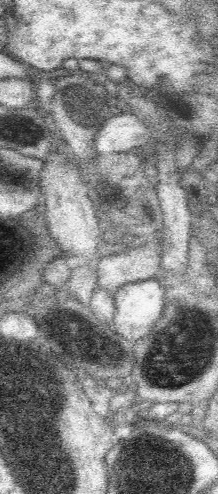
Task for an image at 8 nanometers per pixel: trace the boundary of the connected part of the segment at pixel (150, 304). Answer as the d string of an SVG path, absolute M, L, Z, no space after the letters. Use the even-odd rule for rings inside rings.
M156 279L124 285L116 291L114 299L112 299L112 293L100 289L100 291L94 291L94 295L88 299L88 307L96 315L96 319L100 319L102 323L106 323L110 327L112 333L116 333L116 329L118 329L118 337L124 337L124 341L126 343L130 341L132 345L152 333L154 325L158 323L158 319L162 317L162 311L166 307L164 289ZM114 299L116 299L116 319L114 319ZM112 321L116 323L116 329L114 329Z

